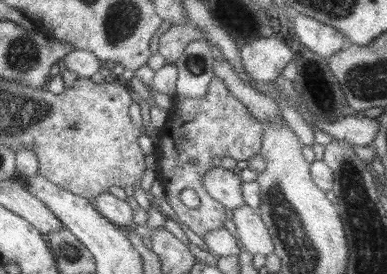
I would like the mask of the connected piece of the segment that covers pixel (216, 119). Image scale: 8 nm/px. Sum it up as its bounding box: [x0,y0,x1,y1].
[155,75,263,238]

